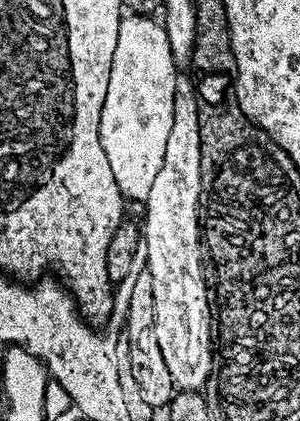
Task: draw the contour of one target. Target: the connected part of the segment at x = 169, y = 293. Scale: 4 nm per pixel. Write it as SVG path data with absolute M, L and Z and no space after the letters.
M183 75L175 79L175 102L173 103L173 127L169 127L169 140L165 143L165 159L161 159L161 171L153 178L153 188L145 202L147 208L147 225L145 221L145 257L147 253L147 265L145 272L151 276L153 283L153 323L155 324L155 338L157 347L161 347L161 355L165 358L165 367L169 367L169 375L175 380L180 390L193 389L202 390L208 384L213 368L213 318L211 315L211 302L207 300L207 281L203 277L203 266L205 264L205 253L201 248L201 218L199 216L199 192L201 191L201 131L199 130L199 102L197 100L197 89L191 81Z

